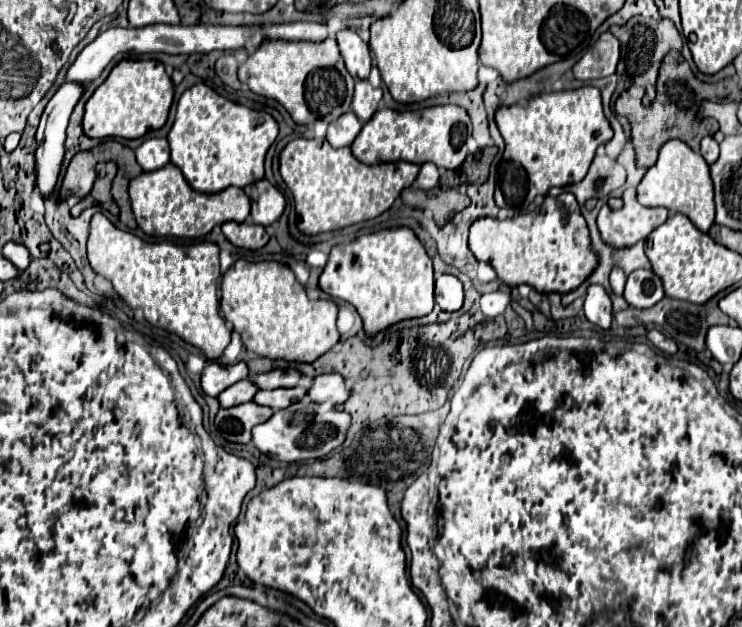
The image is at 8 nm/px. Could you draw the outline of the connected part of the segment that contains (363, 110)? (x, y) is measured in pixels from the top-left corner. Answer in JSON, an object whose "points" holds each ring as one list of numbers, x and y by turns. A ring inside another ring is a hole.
{"points":[[356,80,354,98,352,98,352,110,358,116,358,120,364,124,372,114,378,110,378,104,382,100,382,90,372,88,368,80]]}

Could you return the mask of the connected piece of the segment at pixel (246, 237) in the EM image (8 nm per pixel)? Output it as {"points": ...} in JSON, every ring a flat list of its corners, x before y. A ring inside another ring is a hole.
{"points":[[226,222,222,224,222,232,230,244,246,250,258,250,268,242,268,234,264,226,252,222]]}

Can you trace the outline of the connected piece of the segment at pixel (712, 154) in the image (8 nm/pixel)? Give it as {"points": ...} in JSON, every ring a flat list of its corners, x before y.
{"points":[[706,136,706,138,702,140,700,154,704,156,704,160,706,160,708,164,716,162,716,158,718,158,718,142,716,142,712,136]]}

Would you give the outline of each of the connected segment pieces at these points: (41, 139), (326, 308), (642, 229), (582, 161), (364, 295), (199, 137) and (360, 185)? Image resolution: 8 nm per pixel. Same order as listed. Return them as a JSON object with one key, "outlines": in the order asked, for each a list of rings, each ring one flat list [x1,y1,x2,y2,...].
{"outlines":[[[64,82,58,92,52,96,52,100,46,104,46,110,40,118,40,126,36,132,36,140,38,140,38,150,36,150,36,182,40,186,42,196,50,196,56,180,58,180,58,172,60,172,60,164,64,158,64,138,66,138,66,126,70,120,70,114,74,110,74,106,78,104,78,100,84,94,84,84,76,84,76,82]],[[238,260,222,276,220,308,232,322,246,350,286,362,314,362,340,338,336,330,338,306,332,300,310,300,292,270,280,262]],[[628,188,622,196,624,206,620,210,610,210,608,204,602,206,598,214,598,230,604,242,622,248,644,240,656,226,666,222,666,208,644,208,636,200,636,190]],[[594,86,540,94,526,108,502,106,496,110,494,120,506,144,498,168,498,186,508,208,518,212,524,212,536,196,546,196,552,186,580,182,592,164,596,148,614,136,602,112,600,90]],[[410,228,380,230,360,236,348,244,334,246,328,264,320,274,320,288,332,298,350,302,362,318,366,336,374,338,378,332,390,328,396,322,432,312,432,260]],[[206,84,188,88,176,108,176,120,168,132,170,162,178,166,188,184,198,192,220,192,228,186,244,188,264,176,264,156,278,136,276,120,216,94]],[[296,138,280,152,280,176,292,190,300,216,298,230,304,234,332,232,380,216,416,180,418,170,410,162,366,166,352,156,350,148,336,150,322,138]]]}

